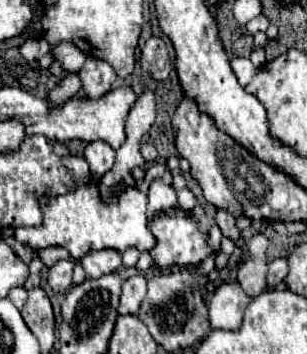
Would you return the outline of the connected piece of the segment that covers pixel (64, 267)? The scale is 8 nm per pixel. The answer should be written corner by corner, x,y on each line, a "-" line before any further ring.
58,261
48,271
48,285
60,293
68,291
72,285
72,269
74,269
74,261

